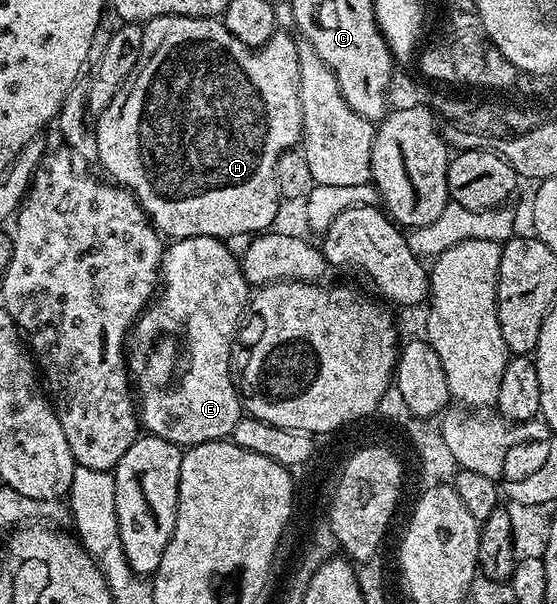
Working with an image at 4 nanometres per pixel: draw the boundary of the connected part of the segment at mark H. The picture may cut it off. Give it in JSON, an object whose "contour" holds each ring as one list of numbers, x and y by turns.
{"contour":[[154,16,152,20,143,24,143,41,141,42,141,58,137,58,137,66,133,66,133,74,129,74,129,78,120,88,119,93,113,98,113,102,109,102,109,106,105,106,103,113,97,117,93,124,93,131,97,138,97,150,99,151,98,163,103,164,103,168,108,172,106,175,110,177,114,183,124,187,132,196,135,197,143,213,151,219,151,224,164,237,171,240,184,240,185,238,193,238,194,236,218,236,220,238,228,238,227,236,243,236,250,237,252,234,266,232,272,227,271,224,275,220,275,215,279,212,279,204,281,205,281,197,277,190,277,182,275,181,275,167,277,166,277,158,282,152,292,151,300,143,303,134,303,123,301,122,301,98,299,97,299,52,296,41,291,41,291,35,285,30,276,30,269,40,262,44,260,48,246,48,237,38,233,38,233,34,229,34,229,30,224,26,222,19,208,18,205,16]]}

